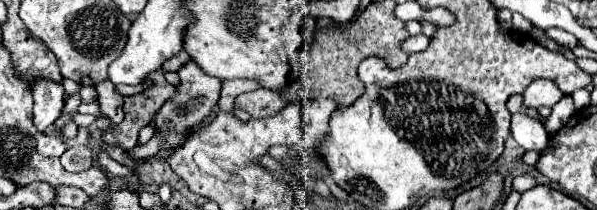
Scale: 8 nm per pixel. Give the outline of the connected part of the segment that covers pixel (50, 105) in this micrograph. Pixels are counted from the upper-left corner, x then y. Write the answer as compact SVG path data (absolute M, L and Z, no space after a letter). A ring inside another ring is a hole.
M38 79L32 87L34 93L34 125L42 133L60 117L64 107L64 89L50 79Z

